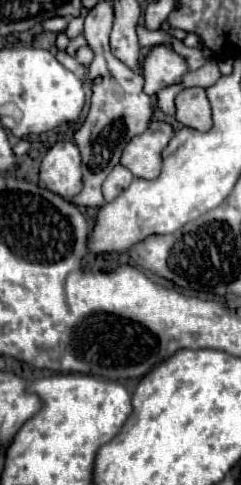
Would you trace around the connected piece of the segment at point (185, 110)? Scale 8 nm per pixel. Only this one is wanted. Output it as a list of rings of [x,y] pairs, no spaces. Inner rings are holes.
[[[191,87],[181,91],[175,97],[175,119],[183,127],[191,127],[197,131],[209,131],[211,129],[211,107],[205,95],[205,89]]]

